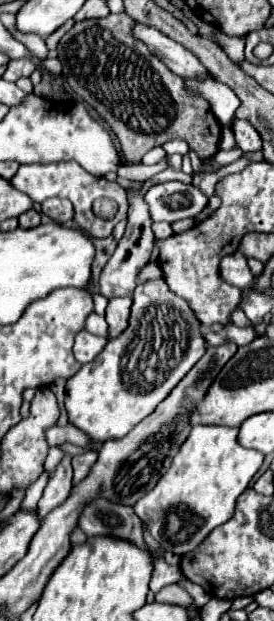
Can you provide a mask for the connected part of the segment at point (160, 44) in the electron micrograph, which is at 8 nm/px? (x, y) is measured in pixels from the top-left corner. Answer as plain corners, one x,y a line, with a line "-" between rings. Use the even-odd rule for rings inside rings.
135,22
133,28
131,28
131,34
133,34
135,40
147,44
151,54
155,54
159,60
163,60
169,66
169,70
173,70
181,78
187,78
187,74
195,74
195,70
207,70
195,58
195,54
191,54
179,42
173,42
171,38
167,38
157,28

